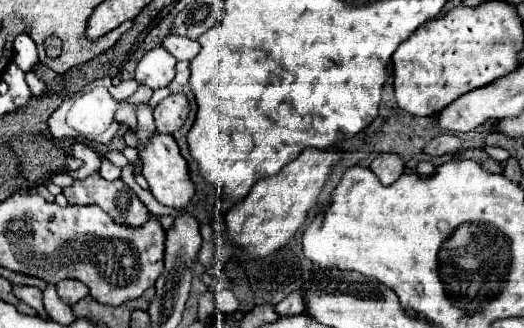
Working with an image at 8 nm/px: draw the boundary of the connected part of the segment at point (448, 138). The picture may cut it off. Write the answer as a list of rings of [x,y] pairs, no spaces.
[[[441,133],[437,137],[433,137],[425,147],[423,147],[423,153],[429,155],[429,157],[441,157],[445,153],[457,153],[461,147],[463,147],[463,139],[457,137],[457,135],[451,135],[451,133]]]

